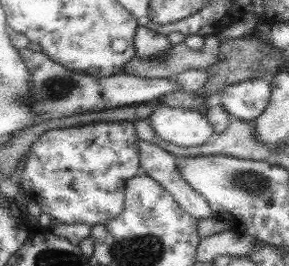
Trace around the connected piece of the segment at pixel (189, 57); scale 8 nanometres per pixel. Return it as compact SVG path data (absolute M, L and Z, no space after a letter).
M207 36L203 48L189 50L185 44L175 44L163 60L141 60L133 56L123 74L139 78L171 78L187 70L209 72L219 62L219 36Z

